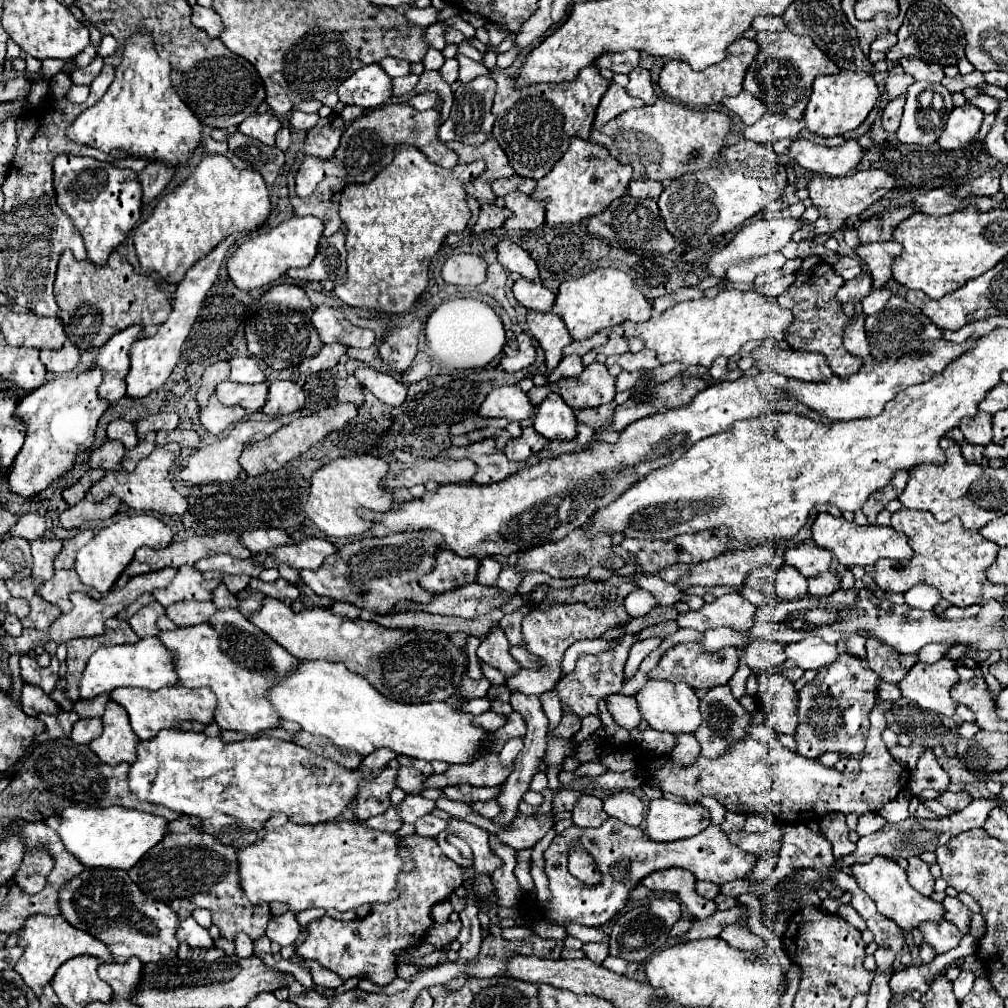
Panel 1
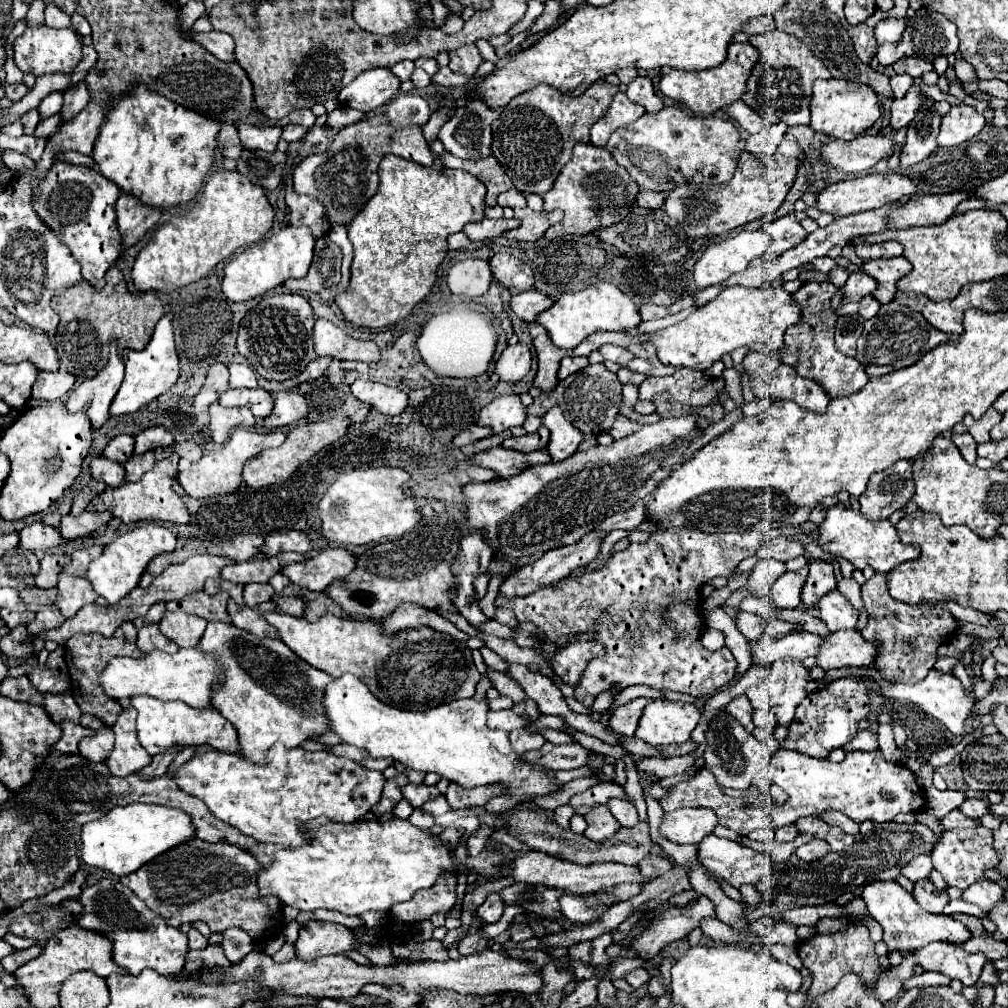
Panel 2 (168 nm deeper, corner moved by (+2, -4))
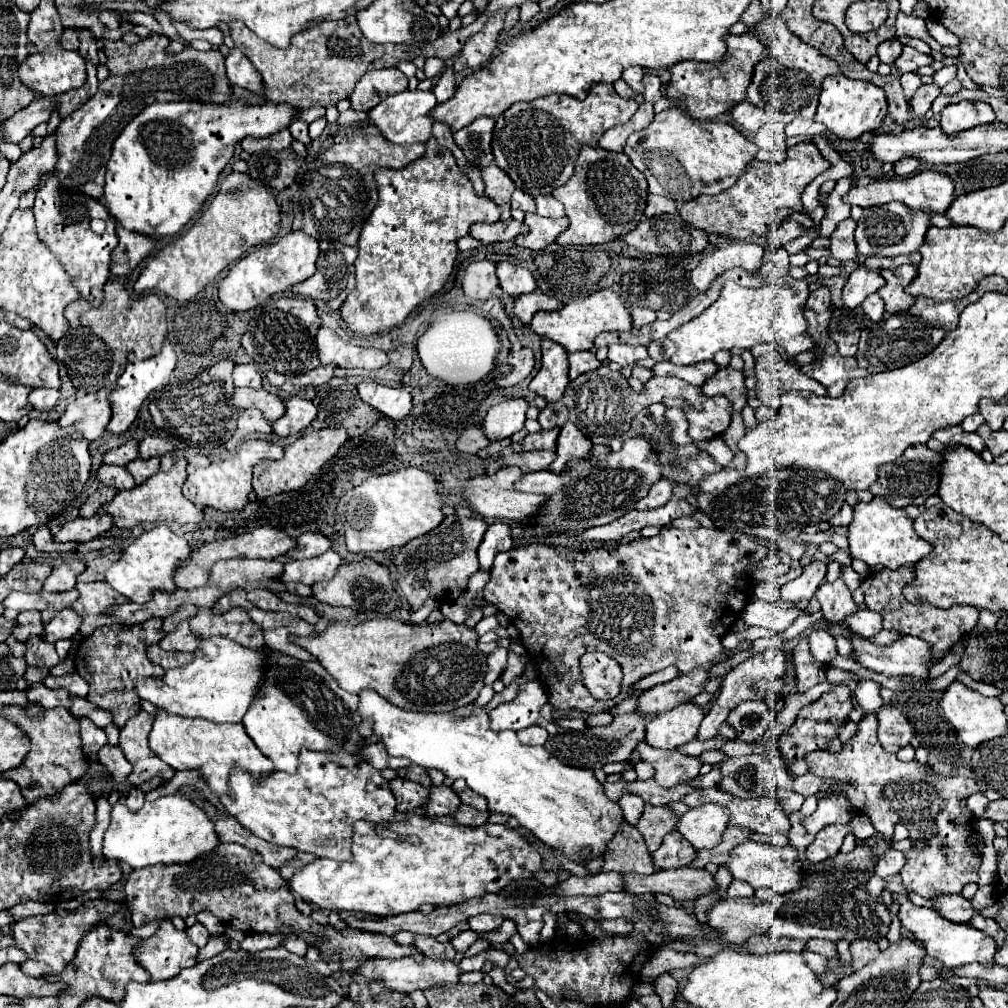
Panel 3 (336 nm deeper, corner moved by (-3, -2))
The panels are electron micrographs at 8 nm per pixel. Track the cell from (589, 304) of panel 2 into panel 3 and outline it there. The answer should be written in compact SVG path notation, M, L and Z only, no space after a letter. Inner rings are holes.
M602 289L588 295L586 299L578 299L564 305L560 311L538 311L530 321L530 329L536 335L562 345L568 353L574 353L582 349L592 349L594 339L602 332L630 332L632 317L630 309L622 305L622 301L612 289Z

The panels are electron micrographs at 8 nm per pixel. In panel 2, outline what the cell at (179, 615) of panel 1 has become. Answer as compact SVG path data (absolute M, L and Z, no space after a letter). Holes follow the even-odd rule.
M165 613L159 629L161 633L165 633L165 637L173 639L179 647L195 647L197 641L201 639L201 633L205 631L207 621L197 617L197 615L189 615L189 613Z

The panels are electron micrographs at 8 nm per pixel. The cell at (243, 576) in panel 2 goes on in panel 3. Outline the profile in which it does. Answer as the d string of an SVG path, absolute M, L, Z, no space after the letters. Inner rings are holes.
M326 551L326 555L314 557L314 559L302 559L302 561L290 561L286 563L286 571L282 575L282 581L294 581L312 587L318 581L332 579L336 569L344 563L344 559L336 551Z

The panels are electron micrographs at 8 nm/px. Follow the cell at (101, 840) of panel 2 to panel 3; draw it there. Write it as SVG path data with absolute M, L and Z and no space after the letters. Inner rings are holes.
M166 795L156 801L146 801L138 813L128 811L122 803L112 807L112 821L104 835L104 857L130 865L132 869L146 865L184 865L200 859L220 845L212 819L188 797Z

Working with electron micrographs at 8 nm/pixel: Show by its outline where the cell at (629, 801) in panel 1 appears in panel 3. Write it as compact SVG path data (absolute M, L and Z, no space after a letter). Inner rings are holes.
M626 793L620 797L620 807L624 809L624 817L630 825L636 825L642 811L644 811L644 801L638 797L638 795L632 795L632 793Z

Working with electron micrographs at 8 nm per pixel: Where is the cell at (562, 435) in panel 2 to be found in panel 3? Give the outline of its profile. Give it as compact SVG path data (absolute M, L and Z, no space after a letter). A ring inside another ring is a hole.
M566 423L560 431L558 437L558 449L556 449L556 461L550 465L552 473L564 473L570 469L572 461L580 461L580 459L588 459L592 451L592 441L586 439L586 435L582 435L578 431L578 427L574 427L574 423Z

